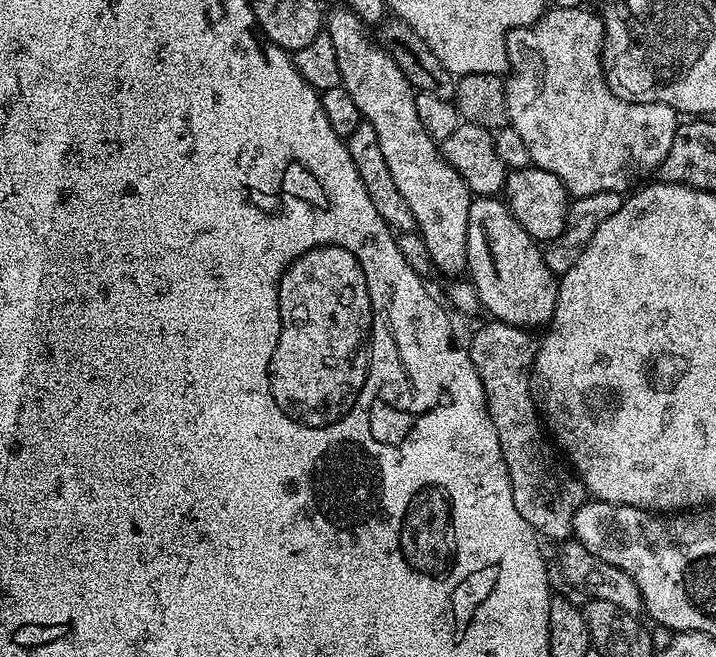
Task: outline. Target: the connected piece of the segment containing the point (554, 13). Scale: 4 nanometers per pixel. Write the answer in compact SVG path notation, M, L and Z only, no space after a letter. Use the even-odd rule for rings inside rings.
M555 6L549 7L544 15L540 19L535 20L530 27L515 28L508 32L508 37L506 38L508 66L510 69L505 90L505 102L508 105L508 123L514 130L518 130L518 135L522 138L522 142L526 142L526 150L530 150L532 164L542 170L550 170L550 174L554 174L563 182L569 197L572 198L589 196L599 192L627 193L633 187L631 184L643 172L655 173L659 169L660 163L666 158L666 154L670 154L670 146L674 142L678 127L678 114L670 106L665 104L635 104L634 102L626 102L612 93L604 77L604 65L602 63L604 21L597 13L595 16L594 13L587 12L586 8L581 6L574 10L562 10Z

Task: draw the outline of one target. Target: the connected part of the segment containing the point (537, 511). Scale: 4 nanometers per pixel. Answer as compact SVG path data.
M489 319L487 323L473 334L472 344L469 343L467 349L468 355L472 357L474 366L478 370L482 390L486 394L488 413L494 422L494 430L498 430L502 458L510 474L514 506L518 506L518 514L522 514L522 518L526 518L526 522L530 522L530 526L541 537L549 536L550 539L556 540L555 542L563 542L573 535L574 514L586 503L586 489L580 477L574 474L573 469L567 463L559 464L556 461L557 453L554 451L553 441L546 435L546 428L542 423L532 382L532 367L536 361L537 341L527 328L515 328L501 320Z

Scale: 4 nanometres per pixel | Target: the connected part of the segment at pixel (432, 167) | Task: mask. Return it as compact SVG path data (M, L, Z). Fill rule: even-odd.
M327 13L326 34L334 42L334 54L338 57L338 74L340 87L354 98L354 106L358 106L363 123L374 126L374 134L378 134L378 146L382 149L382 158L386 158L386 166L390 170L390 178L394 178L394 186L402 198L406 198L406 206L410 206L410 214L414 214L416 232L422 242L426 242L426 250L430 250L432 267L437 273L445 272L448 278L456 278L467 269L468 251L466 250L466 230L470 218L470 206L473 202L472 191L466 186L462 174L454 170L443 158L437 141L422 126L415 105L417 93L412 83L402 74L398 62L375 39L368 37L369 25L359 20L354 13Z

